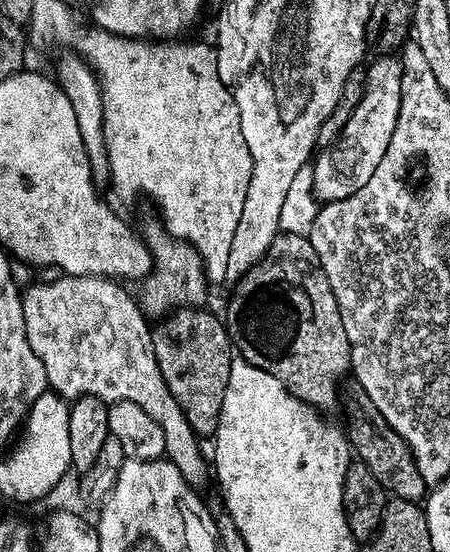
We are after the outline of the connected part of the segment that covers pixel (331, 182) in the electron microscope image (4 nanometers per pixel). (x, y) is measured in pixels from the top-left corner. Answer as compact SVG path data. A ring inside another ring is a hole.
M379 55L376 58L365 69L362 100L345 119L338 138L324 150L322 148L313 159L313 192L321 203L348 199L354 192L364 188L389 148L398 120L398 109L401 108L401 78L404 69L395 55Z

